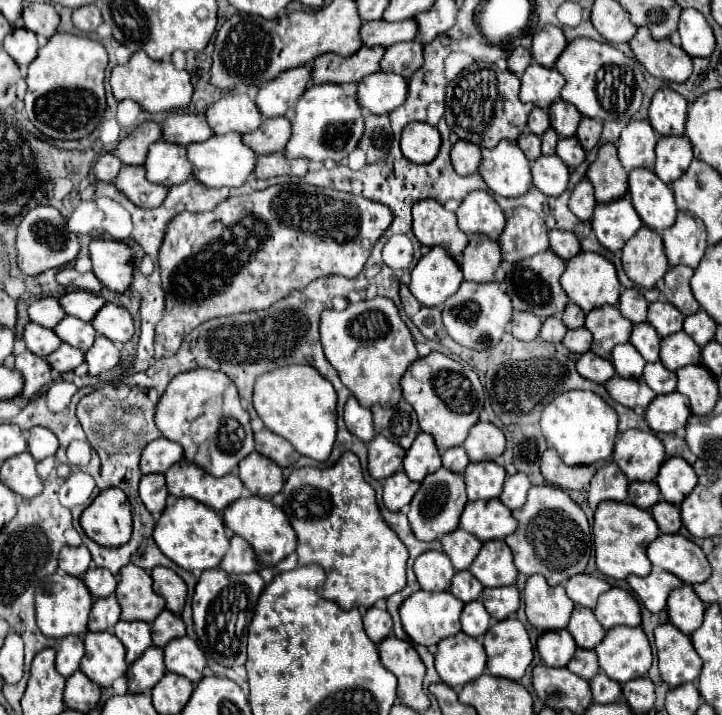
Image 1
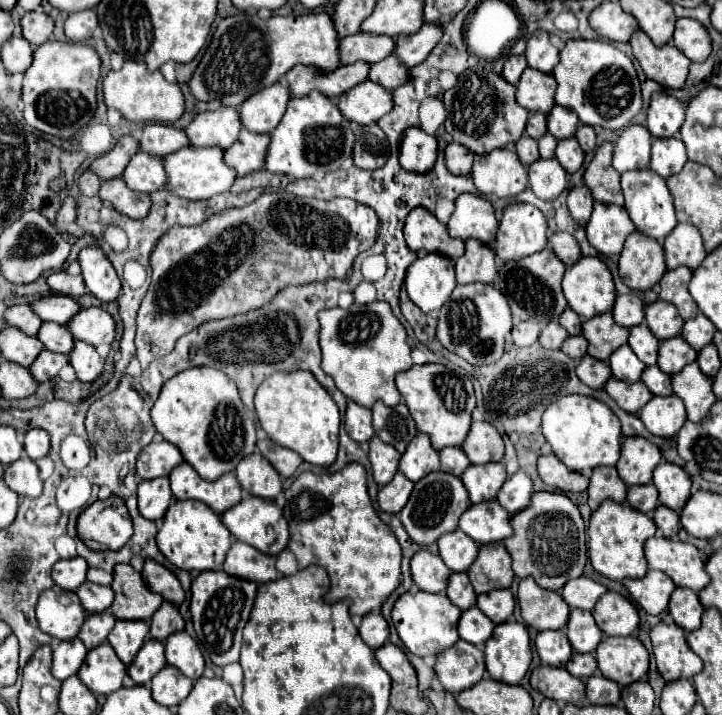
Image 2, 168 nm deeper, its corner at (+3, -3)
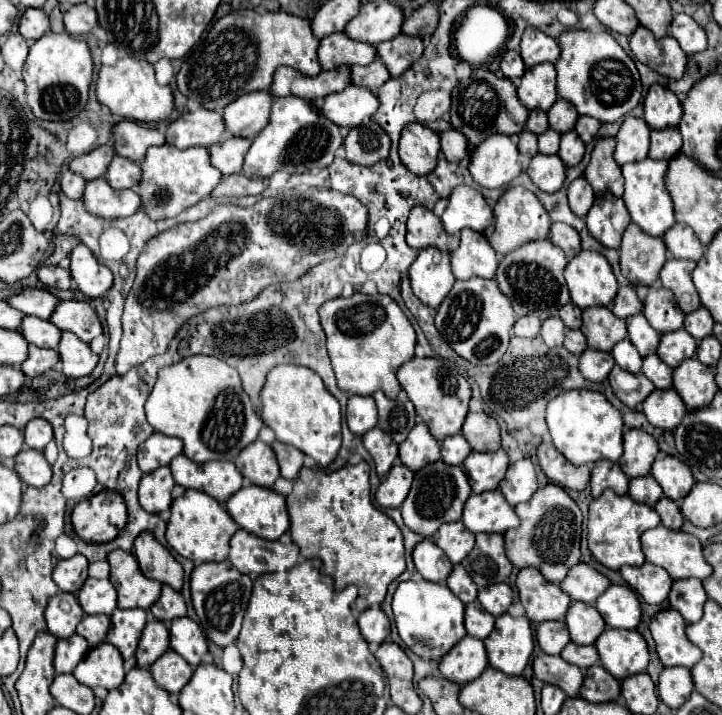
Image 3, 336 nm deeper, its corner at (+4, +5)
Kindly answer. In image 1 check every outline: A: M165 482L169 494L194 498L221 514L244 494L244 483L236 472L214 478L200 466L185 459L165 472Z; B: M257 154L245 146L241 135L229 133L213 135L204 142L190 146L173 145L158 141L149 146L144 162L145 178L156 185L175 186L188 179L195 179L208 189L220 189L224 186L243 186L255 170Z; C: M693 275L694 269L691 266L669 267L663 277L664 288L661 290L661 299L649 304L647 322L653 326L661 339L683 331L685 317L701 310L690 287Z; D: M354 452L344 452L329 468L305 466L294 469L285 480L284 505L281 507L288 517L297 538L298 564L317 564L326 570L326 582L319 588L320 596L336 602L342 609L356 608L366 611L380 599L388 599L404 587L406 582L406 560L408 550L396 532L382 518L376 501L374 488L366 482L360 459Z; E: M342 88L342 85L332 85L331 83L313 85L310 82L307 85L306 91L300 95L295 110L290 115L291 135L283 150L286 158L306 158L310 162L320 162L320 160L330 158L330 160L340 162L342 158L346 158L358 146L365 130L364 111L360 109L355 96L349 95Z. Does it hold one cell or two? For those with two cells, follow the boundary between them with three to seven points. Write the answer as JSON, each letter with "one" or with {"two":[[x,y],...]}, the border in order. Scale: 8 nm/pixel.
{"A":"one","B":{"two":[[185,147],[184,156],[191,167],[192,177]]},"C":{"two":[[661,298],[672,303],[685,316]]},"D":"one","E":"one"}

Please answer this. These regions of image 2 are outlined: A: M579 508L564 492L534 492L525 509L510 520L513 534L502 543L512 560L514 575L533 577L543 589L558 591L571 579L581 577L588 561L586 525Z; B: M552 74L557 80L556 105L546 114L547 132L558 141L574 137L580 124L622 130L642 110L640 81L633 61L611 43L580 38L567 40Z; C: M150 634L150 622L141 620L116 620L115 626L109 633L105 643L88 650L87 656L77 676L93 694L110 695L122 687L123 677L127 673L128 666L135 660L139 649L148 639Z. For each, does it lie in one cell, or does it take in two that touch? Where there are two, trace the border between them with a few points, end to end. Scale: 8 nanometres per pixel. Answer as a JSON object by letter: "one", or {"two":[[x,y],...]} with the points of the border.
{"A":"one","B":{"two":[[556,105],[559,104],[570,108],[576,114],[580,123]]},"C":{"two":[[106,642],[109,643],[116,656],[127,666]]}}

